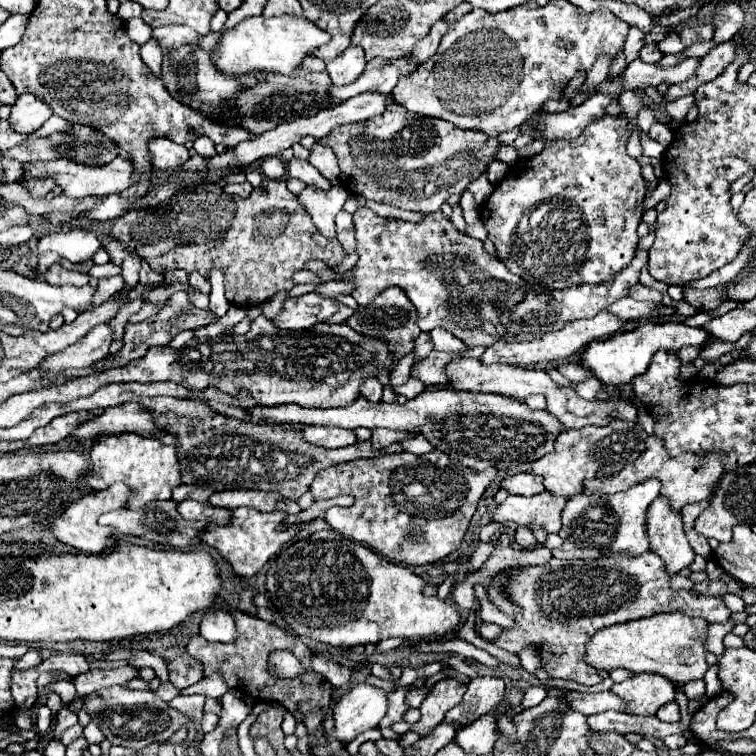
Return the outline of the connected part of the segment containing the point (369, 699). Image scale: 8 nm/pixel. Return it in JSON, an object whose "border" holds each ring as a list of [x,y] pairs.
{"border":[[[361,682],[343,694],[333,710],[335,730],[327,734],[329,740],[351,742],[357,734],[377,728],[389,708],[387,692],[373,684]]]}

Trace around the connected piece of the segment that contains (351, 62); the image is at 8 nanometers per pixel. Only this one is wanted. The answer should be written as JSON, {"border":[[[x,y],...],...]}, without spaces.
{"border":[[[349,46],[343,54],[339,54],[335,60],[325,62],[325,70],[335,82],[335,86],[345,86],[351,84],[365,68],[365,56],[363,48]]]}

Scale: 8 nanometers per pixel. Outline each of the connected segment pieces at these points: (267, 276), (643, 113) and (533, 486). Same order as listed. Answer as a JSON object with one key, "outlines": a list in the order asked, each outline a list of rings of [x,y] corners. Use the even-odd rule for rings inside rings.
{"outlines":[[[[265,178],[257,188],[253,188],[251,196],[231,196],[219,184],[195,184],[179,190],[169,202],[159,204],[157,208],[131,208],[123,216],[119,216],[113,224],[111,236],[123,240],[127,248],[135,250],[141,258],[149,262],[149,266],[157,272],[167,272],[175,268],[183,268],[187,272],[197,270],[207,276],[213,266],[221,266],[227,274],[227,300],[233,306],[241,306],[249,310],[251,306],[259,306],[267,302],[273,294],[281,290],[289,290],[291,278],[297,270],[303,270],[307,262],[321,260],[331,270],[341,264],[347,256],[337,238],[327,240],[313,226],[311,216],[295,202],[295,194],[291,194],[285,186],[285,180]]],[[[641,108],[641,110],[639,110],[639,116],[637,116],[637,122],[639,122],[639,128],[641,128],[643,132],[647,132],[649,126],[655,124],[653,110],[651,110],[651,108]]],[[[531,472],[505,478],[501,482],[501,488],[505,488],[509,494],[519,494],[519,496],[535,496],[535,494],[545,490],[543,484],[541,484],[541,478],[531,474]]]]}

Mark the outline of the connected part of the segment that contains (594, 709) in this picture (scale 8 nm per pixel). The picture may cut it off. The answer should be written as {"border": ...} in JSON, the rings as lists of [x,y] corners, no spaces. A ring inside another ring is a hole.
{"border":[[[567,692],[565,698],[573,708],[579,712],[585,712],[587,716],[599,714],[605,710],[617,710],[625,712],[625,702],[623,698],[615,696],[613,692],[599,692],[599,694],[585,694],[585,692]]]}

